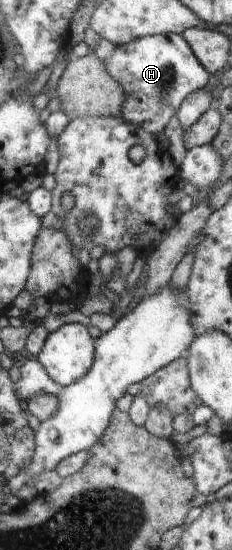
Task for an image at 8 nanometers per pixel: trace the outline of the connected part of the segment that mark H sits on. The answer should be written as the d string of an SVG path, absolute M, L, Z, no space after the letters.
M177 34L150 35L116 46L112 56L104 61L104 66L127 96L121 118L153 135L163 133L170 118L177 116L187 97L204 89L213 80L188 42Z

